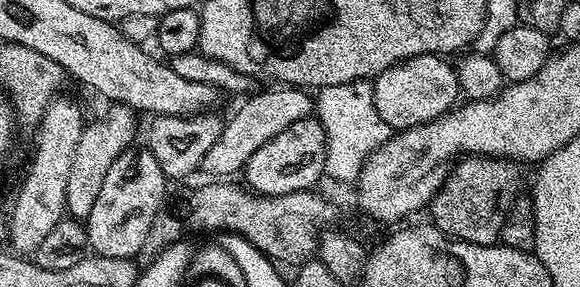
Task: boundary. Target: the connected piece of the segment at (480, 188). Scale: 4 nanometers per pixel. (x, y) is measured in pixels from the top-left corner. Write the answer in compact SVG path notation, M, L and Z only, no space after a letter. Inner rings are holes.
M466 155L450 168L444 183L437 188L428 212L433 212L432 224L449 237L476 245L496 245L514 201L519 196L521 185L518 162L505 157L478 157Z

